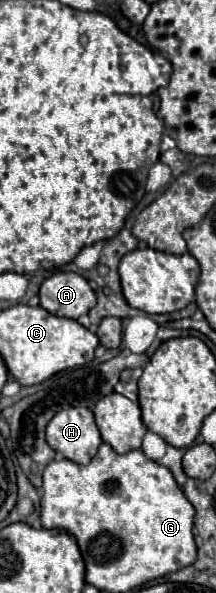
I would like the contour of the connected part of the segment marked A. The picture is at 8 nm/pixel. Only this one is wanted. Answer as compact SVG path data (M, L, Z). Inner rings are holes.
M57 272L49 276L41 284L39 298L47 312L75 320L97 304L93 288L77 272Z

